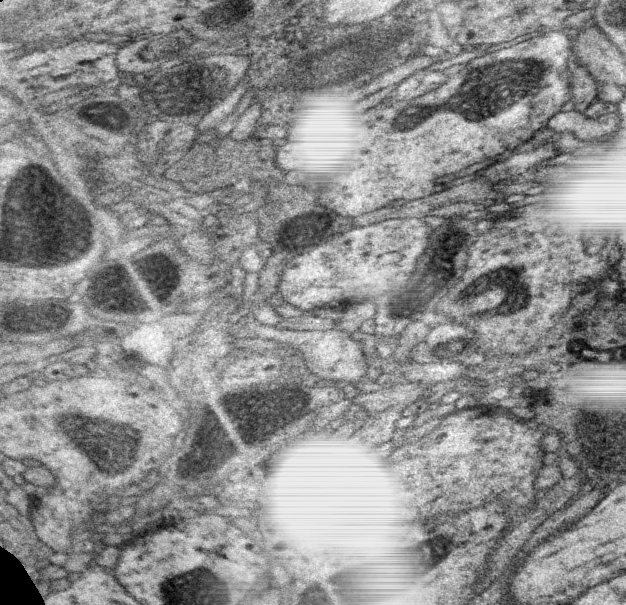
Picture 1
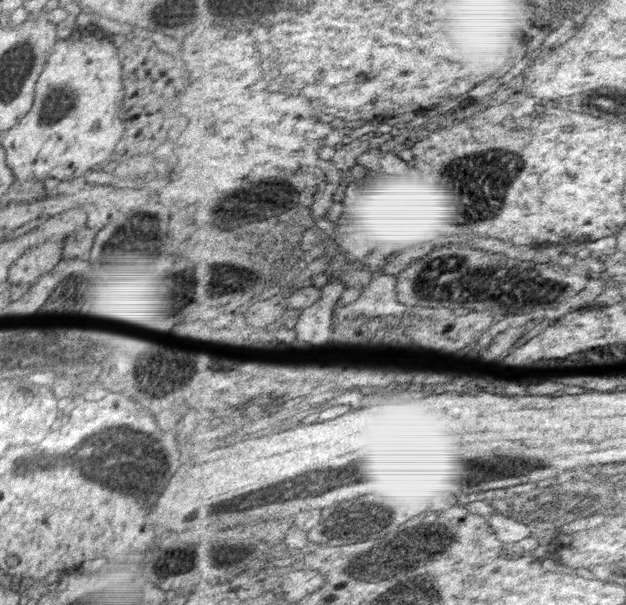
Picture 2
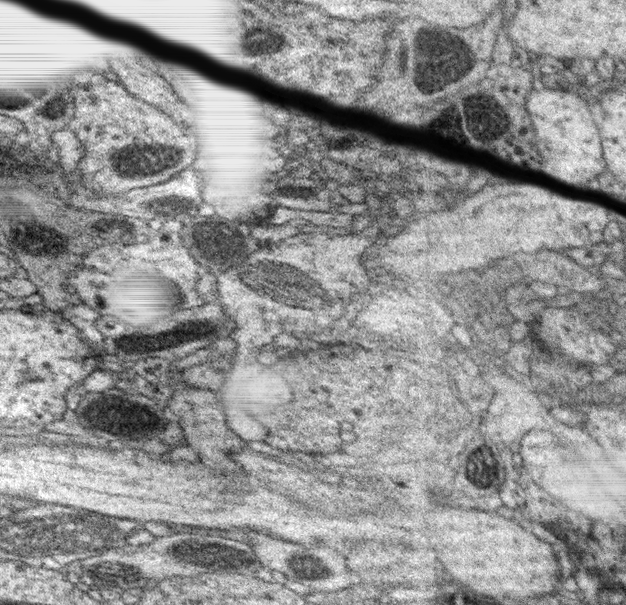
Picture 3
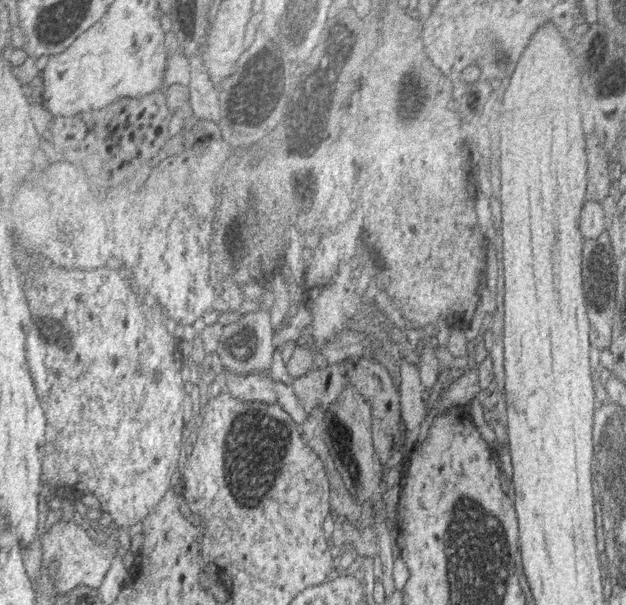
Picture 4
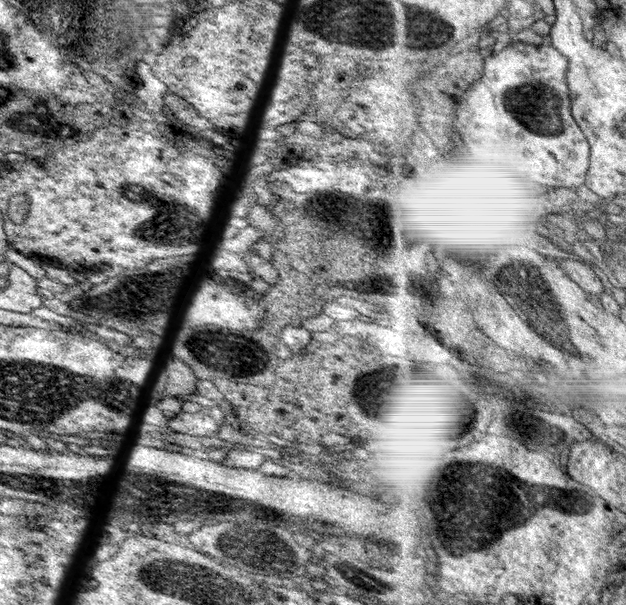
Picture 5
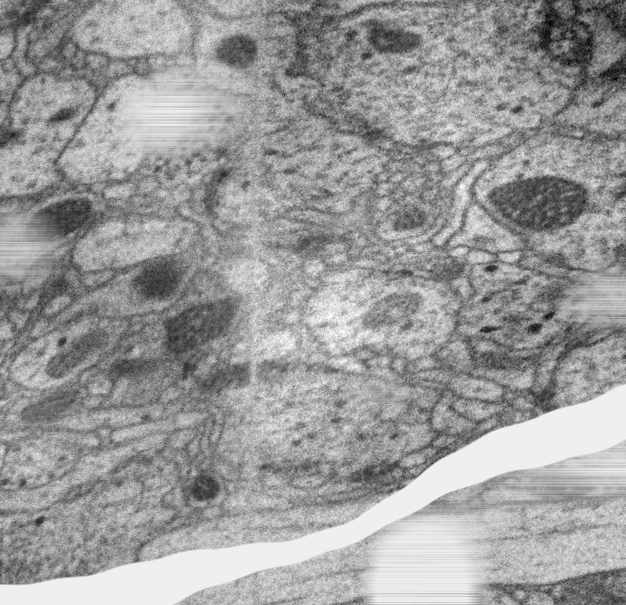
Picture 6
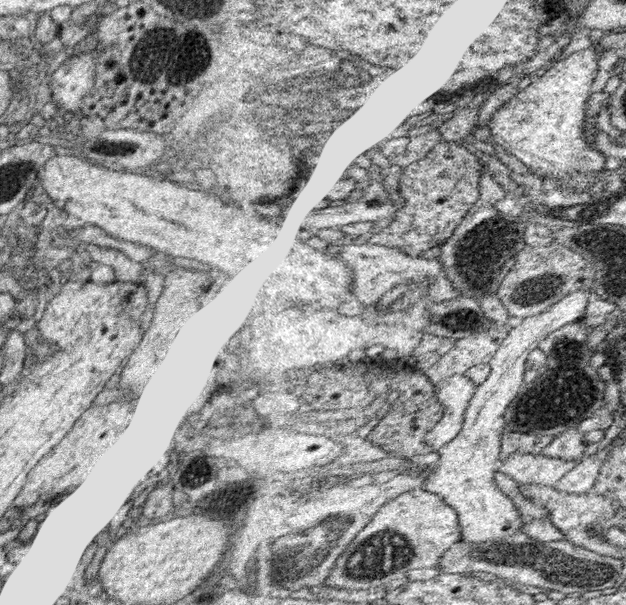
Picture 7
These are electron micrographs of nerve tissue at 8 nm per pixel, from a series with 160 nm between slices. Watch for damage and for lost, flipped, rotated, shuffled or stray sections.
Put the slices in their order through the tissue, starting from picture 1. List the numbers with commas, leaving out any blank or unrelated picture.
1, 5, 2, 4, 6, 3, 7

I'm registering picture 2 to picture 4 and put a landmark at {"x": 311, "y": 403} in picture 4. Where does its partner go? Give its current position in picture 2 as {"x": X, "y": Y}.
{"x": 439, "y": 247}

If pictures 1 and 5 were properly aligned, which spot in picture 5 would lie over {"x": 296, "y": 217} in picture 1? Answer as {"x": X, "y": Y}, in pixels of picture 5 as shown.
{"x": 232, "y": 374}

